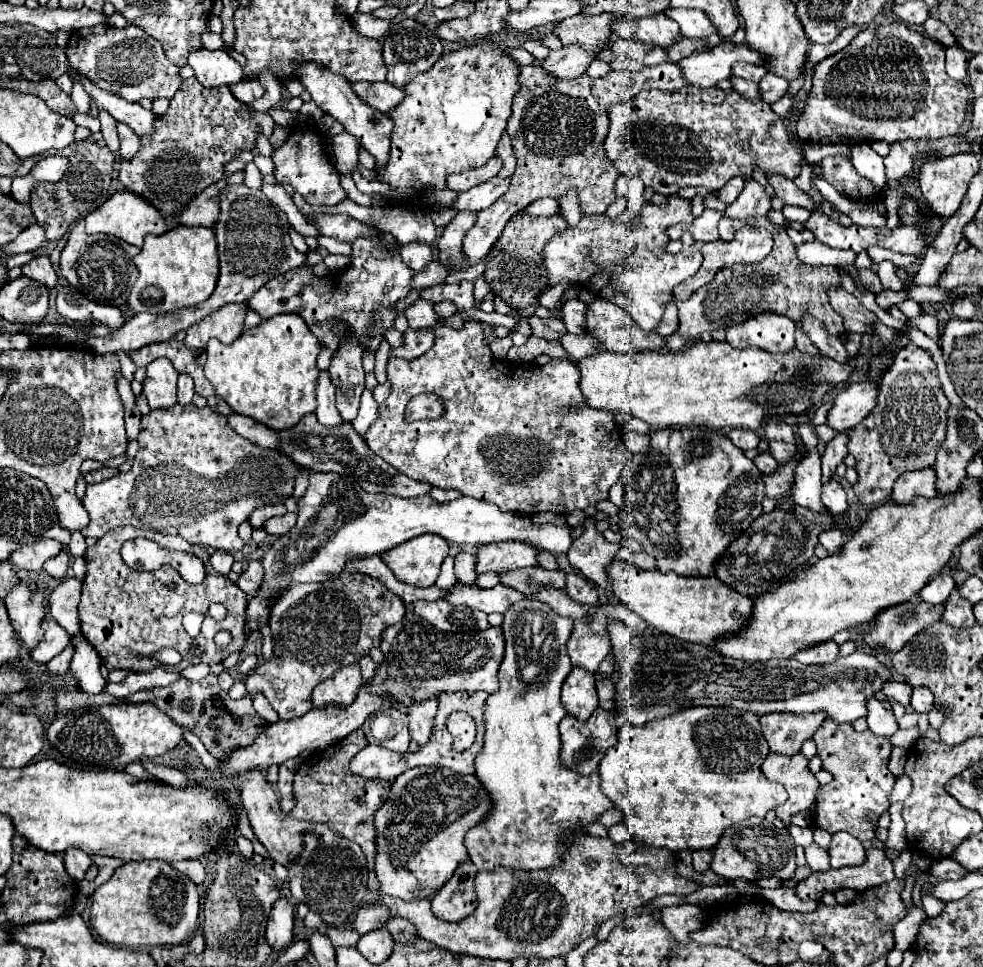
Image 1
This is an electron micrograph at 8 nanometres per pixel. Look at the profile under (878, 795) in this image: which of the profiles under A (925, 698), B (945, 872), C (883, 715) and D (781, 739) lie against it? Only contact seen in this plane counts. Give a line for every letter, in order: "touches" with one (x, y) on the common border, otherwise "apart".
A: apart
B: apart
C: touches (877, 735)
D: touches (819, 727)

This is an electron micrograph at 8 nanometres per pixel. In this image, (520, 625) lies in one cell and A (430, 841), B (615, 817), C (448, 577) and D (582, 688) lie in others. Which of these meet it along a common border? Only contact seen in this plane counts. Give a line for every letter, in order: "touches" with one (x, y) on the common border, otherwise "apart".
A: touches (481, 819)
B: touches (604, 812)
C: apart
D: touches (560, 691)

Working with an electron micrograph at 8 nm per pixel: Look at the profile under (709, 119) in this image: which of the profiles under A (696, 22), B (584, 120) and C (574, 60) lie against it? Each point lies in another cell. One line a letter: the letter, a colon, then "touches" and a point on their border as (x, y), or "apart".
A: apart
B: touches (622, 102)
C: apart

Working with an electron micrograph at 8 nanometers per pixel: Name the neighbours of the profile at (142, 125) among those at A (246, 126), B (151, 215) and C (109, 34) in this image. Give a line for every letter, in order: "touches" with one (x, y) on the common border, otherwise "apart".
A: touches (152, 127)
B: apart
C: touches (103, 89)

